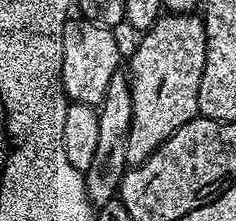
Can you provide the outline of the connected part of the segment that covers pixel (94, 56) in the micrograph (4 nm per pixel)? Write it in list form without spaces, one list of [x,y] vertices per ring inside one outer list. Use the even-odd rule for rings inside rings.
[[[81,17],[67,18],[62,34],[62,90],[70,103],[87,103],[97,108],[108,93],[108,81],[112,73],[120,69],[118,63],[118,39],[108,27],[101,27]]]

